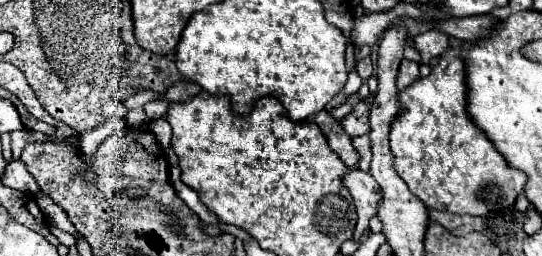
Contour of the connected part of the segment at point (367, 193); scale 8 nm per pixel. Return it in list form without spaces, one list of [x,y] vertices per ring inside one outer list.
[[[348,168],[342,182],[348,188],[358,212],[358,222],[354,230],[354,238],[358,240],[362,232],[368,228],[368,220],[374,216],[374,210],[378,206],[378,198],[382,196],[382,192],[378,182],[368,172],[362,172],[360,168]]]

